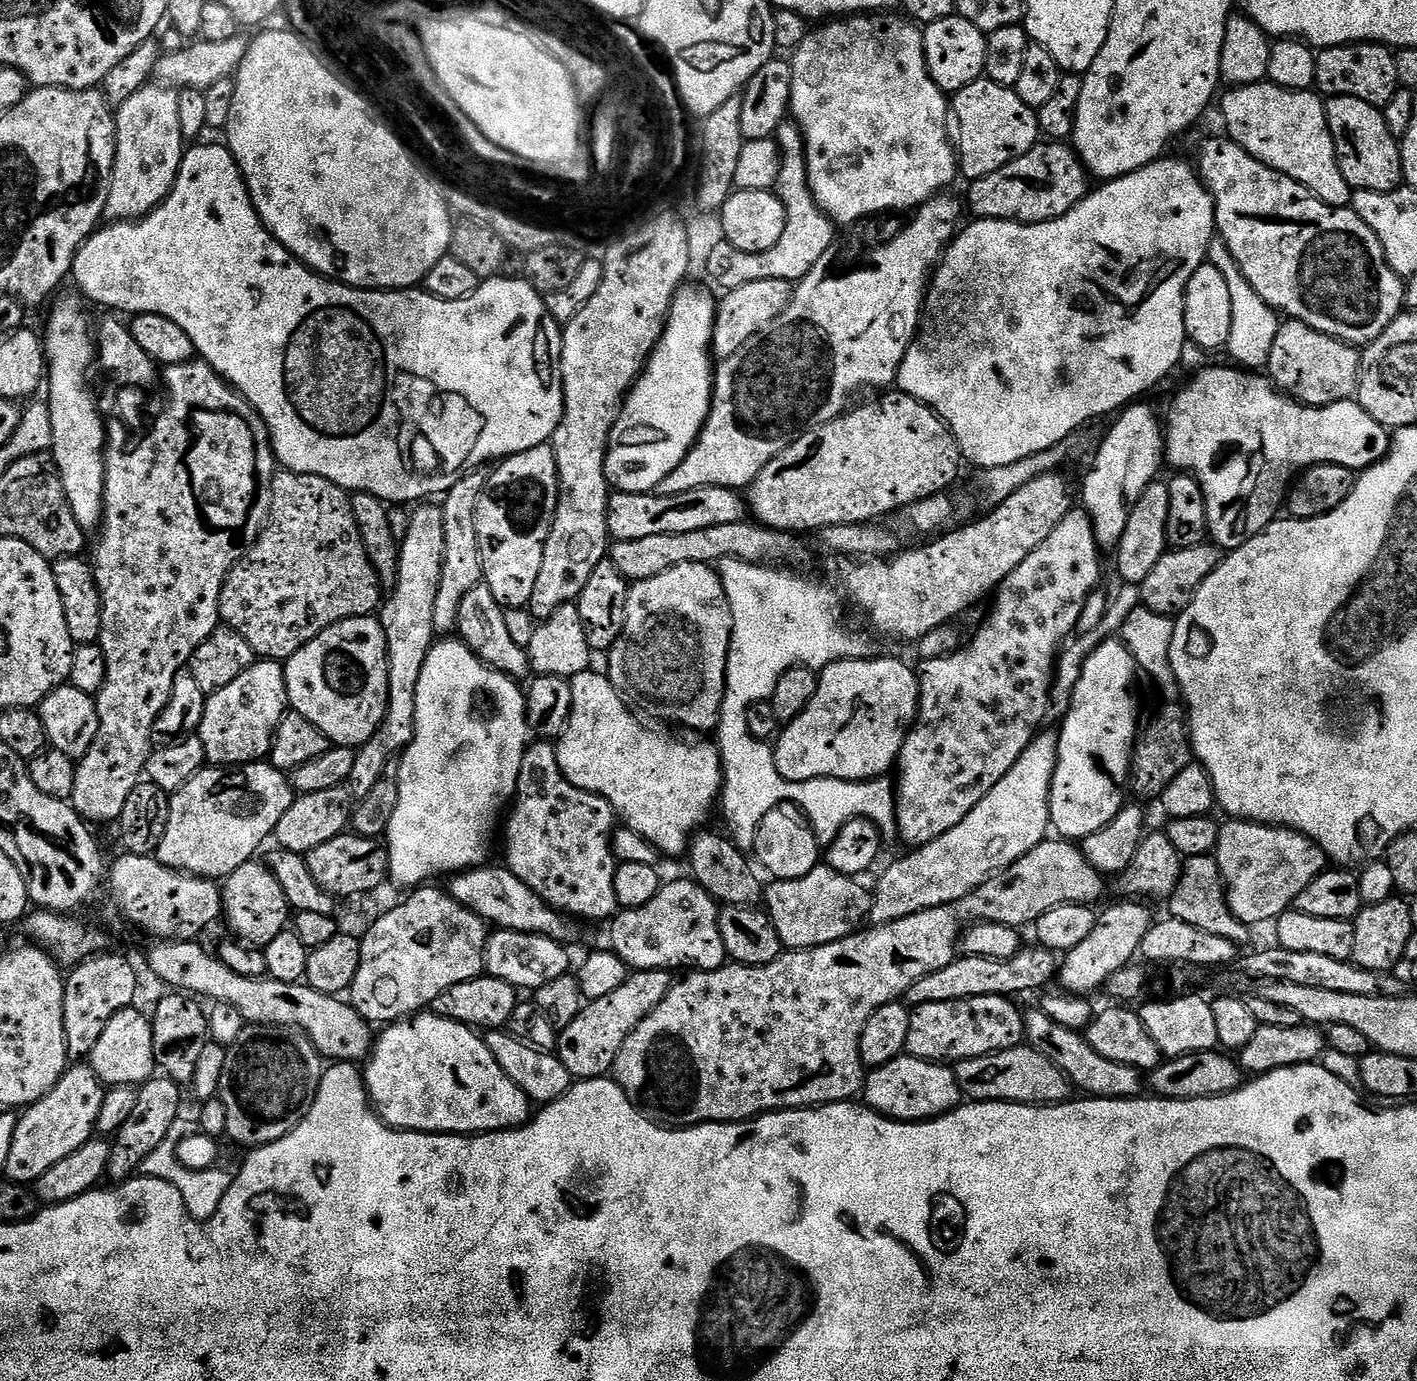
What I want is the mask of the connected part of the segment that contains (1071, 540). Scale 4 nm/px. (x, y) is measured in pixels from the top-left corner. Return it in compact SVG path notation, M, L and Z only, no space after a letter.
M1073 507L1072 511L1066 514L1066 518L1062 518L1062 522L1058 522L1058 526L1054 526L1050 538L1046 538L1046 542L1042 542L1042 546L1038 546L1038 550L1034 550L1034 554L1030 554L1030 558L1026 558L1022 562L1022 566L1018 566L1018 570L1014 570L1014 574L1010 574L1000 583L999 588L994 593L994 599L991 601L991 604L993 603L992 613L985 618L980 633L969 642L968 648L954 653L953 656L940 656L937 660L928 660L924 665L919 665L920 710L916 714L915 724L908 729L908 737L900 751L898 771L894 776L896 831L899 839L902 838L908 843L909 849L921 848L924 844L934 842L934 838L942 838L942 834L946 834L946 830L954 830L954 826L958 826L958 822L962 822L962 818L966 818L966 814L970 814L970 810L974 810L974 806L978 806L978 802L982 802L982 798L986 798L986 794L990 794L990 790L994 790L994 786L998 786L998 782L1002 782L1002 778L1006 778L1006 774L1012 769L1014 762L1018 762L1018 758L1022 758L1022 754L1030 746L1033 737L1041 729L1040 723L1045 723L1048 720L1048 706L1052 702L1052 686L1058 667L1058 653L1065 641L1079 629L1082 606L1086 606L1090 594L1101 587L1100 556L1102 556L1102 549L1096 544L1092 520L1089 519L1083 507Z

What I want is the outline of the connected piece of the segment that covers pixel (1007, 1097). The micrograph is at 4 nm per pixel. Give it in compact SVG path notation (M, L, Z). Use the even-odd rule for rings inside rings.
M1027 1046L991 1052L982 1058L957 1060L954 1071L961 1093L972 1102L998 1100L1010 1104L1047 1106L1065 1103L1070 1096L1070 1085L1062 1072L1052 1062L1042 1058L1042 1054Z

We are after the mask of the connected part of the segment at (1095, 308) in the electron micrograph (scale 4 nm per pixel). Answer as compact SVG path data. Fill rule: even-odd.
M1161 158L1136 172L1119 176L1117 180L1093 187L1078 206L1057 220L1041 224L1019 224L1013 220L973 219L969 228L961 227L956 239L940 257L934 275L926 289L922 309L926 319L906 350L900 372L896 375L899 391L912 396L932 409L952 431L961 457L976 470L1010 466L1030 458L1042 450L1050 450L1062 438L1086 424L1099 421L1099 416L1111 417L1125 406L1139 401L1143 392L1160 384L1172 371L1177 371L1182 348L1188 340L1184 325L1184 291L1200 264L1205 263L1208 248L1216 232L1216 207L1199 171L1184 160Z

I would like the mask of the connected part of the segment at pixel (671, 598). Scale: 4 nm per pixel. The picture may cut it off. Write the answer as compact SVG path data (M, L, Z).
M694 562L670 566L670 570L654 574L654 578L637 580L629 587L624 631L606 653L606 675L629 701L637 700L642 707L653 708L658 715L684 728L697 728L700 732L708 728L709 731L715 729L726 704L726 662L731 641L732 611L719 571Z

